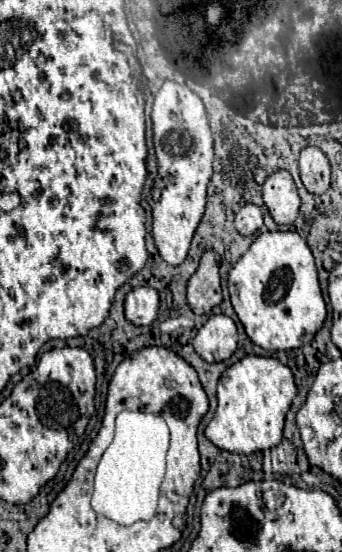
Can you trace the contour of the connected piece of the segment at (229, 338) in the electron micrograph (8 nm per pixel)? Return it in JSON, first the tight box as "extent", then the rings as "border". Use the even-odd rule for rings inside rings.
{"extent":[194,314,238,362],"border":[[[218,314],[212,316],[194,336],[194,350],[206,362],[228,360],[236,352],[238,332],[232,318]]]}

